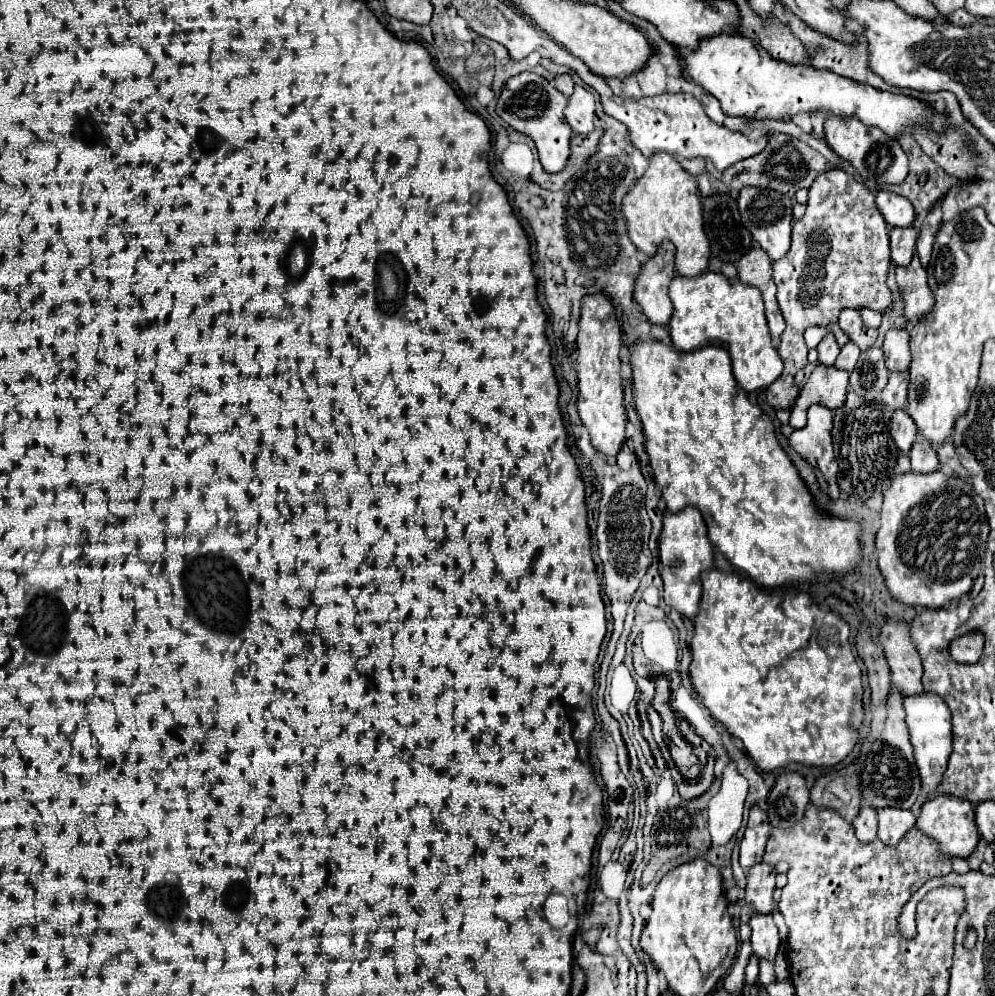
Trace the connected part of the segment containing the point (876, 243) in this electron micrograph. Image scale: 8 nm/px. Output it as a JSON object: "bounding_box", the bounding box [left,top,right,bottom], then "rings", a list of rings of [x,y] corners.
{"bounding_box":[767,168,891,410],"rings":[[[839,168],[821,172],[809,188],[805,216],[793,222],[791,250],[781,260],[773,262],[777,302],[787,328],[779,344],[785,370],[767,388],[769,406],[785,410],[795,404],[801,390],[801,386],[795,384],[795,372],[807,364],[803,332],[809,326],[835,324],[843,308],[871,308],[883,312],[891,306],[891,294],[885,286],[889,264],[889,226],[875,204],[875,194]]]}

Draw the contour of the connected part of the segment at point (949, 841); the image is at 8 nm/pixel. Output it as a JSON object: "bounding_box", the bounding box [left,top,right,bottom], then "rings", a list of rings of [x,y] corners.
{"bounding_box":[917,794,979,858],"rings":[[[943,794],[943,796],[935,796],[935,798],[929,798],[923,806],[921,806],[921,814],[917,818],[917,828],[933,838],[941,852],[943,854],[949,854],[951,858],[969,858],[971,852],[975,850],[977,842],[979,842],[979,832],[977,832],[977,826],[975,826],[975,810],[973,810],[973,804],[965,798],[959,798],[959,796],[949,796],[949,794]]]}

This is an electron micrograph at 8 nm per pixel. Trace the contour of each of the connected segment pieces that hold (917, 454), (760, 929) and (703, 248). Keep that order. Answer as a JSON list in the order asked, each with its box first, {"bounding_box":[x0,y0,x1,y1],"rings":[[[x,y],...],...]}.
[{"bounding_box":[909,440,939,474],"rings":[[[917,440],[909,452],[911,458],[911,470],[917,474],[931,474],[939,468],[939,460],[935,450],[931,448],[929,442],[925,440]]]},{"bounding_box":[749,914,779,962],"rings":[[[755,914],[749,920],[753,928],[751,948],[759,960],[775,962],[775,954],[779,950],[779,932],[771,914]]]},{"bounding_box":[623,154,711,278],"rings":[[[655,154],[651,158],[649,170],[623,198],[623,216],[627,220],[629,238],[637,246],[637,250],[653,256],[657,252],[657,246],[663,240],[669,240],[675,244],[675,270],[681,276],[693,278],[707,272],[711,250],[703,230],[697,180],[689,172],[685,172],[673,156]]]}]

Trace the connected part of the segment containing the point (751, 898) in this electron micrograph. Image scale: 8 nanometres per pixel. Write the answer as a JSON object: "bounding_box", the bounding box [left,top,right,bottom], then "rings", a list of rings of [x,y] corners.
{"bounding_box":[745,862,775,913],"rings":[[[759,862],[747,872],[747,890],[745,904],[751,912],[771,913],[773,911],[773,890],[775,890],[775,868]]]}

